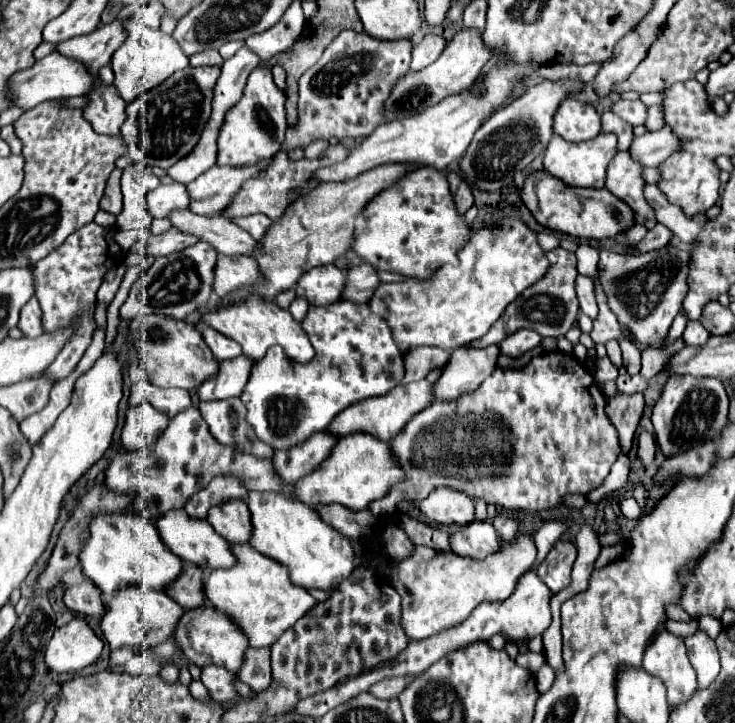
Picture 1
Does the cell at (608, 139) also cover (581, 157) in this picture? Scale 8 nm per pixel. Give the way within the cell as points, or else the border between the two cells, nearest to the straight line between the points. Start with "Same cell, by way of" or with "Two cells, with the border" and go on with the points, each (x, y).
Same cell, by way of (594, 149)

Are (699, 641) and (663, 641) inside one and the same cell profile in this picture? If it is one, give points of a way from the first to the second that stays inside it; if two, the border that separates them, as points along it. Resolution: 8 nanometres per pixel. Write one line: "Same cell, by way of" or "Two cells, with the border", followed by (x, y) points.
Two cells, with the border (684, 639), (684, 644), (687, 648), (687, 655), (690, 664), (692, 665), (692, 668), (694, 668), (695, 673), (697, 674), (698, 689)

